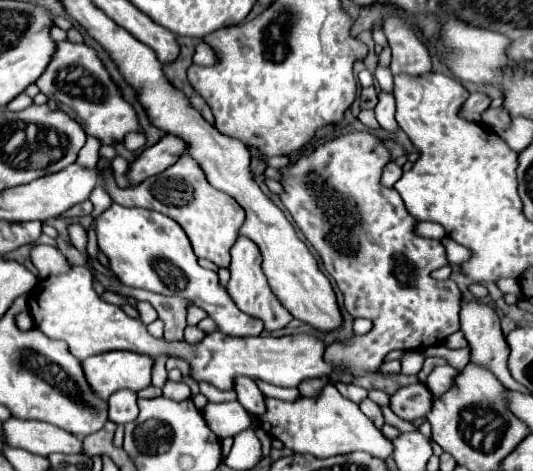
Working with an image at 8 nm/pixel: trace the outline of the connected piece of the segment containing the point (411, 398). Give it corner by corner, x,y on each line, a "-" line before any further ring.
425,383
403,387
391,397
393,413
405,421
425,417
431,411
431,405
433,405
433,395

